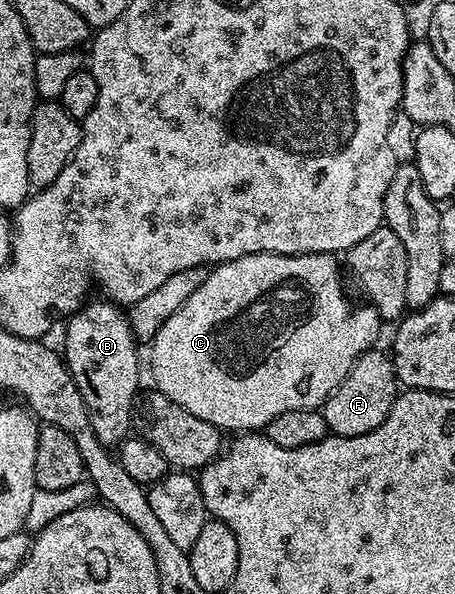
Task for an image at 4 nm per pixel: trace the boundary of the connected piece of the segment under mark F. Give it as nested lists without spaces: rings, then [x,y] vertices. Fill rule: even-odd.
[[[373,347],[362,354],[346,379],[342,379],[342,383],[324,402],[322,412],[329,434],[337,437],[366,435],[386,419],[398,392],[398,382],[391,356],[387,352],[379,353],[378,350],[379,348]]]

